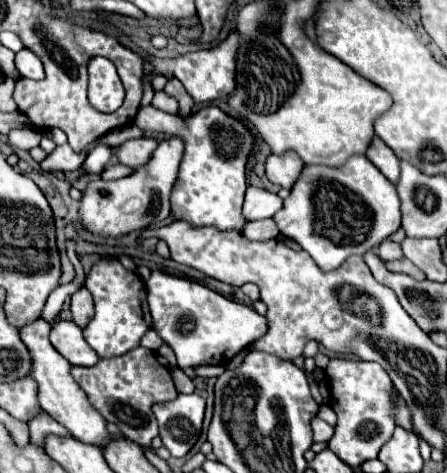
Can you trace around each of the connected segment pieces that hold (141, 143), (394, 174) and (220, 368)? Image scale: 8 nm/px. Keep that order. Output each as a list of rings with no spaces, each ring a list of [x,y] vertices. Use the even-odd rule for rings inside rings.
[[[140,137],[140,139],[130,139],[124,141],[116,151],[118,151],[118,159],[124,165],[132,165],[134,169],[138,169],[142,163],[146,163],[146,159],[150,159],[154,147],[158,145],[156,139],[152,137]]]
[[[374,137],[366,149],[366,157],[392,181],[398,181],[400,175],[400,161],[398,157],[390,151],[390,147],[386,147],[386,143],[382,143],[382,139]]]
[[[200,365],[196,367],[198,377],[220,377],[226,371],[224,365]]]

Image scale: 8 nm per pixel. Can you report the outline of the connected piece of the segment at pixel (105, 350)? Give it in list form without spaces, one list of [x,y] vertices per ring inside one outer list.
[[[102,259],[86,277],[86,289],[92,293],[96,315],[84,329],[84,339],[100,359],[124,355],[140,345],[142,335],[152,329],[152,317],[146,303],[146,287],[132,271],[126,271],[116,259]]]

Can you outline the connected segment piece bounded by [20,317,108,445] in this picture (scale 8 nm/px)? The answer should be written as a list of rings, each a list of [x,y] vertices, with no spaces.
[[[38,317],[36,321],[32,321],[20,329],[20,339],[28,347],[30,359],[32,359],[30,377],[38,383],[38,403],[52,419],[56,419],[60,425],[64,425],[72,433],[72,437],[76,437],[84,443],[102,445],[108,439],[106,421],[88,403],[86,393],[80,389],[80,385],[70,375],[70,363],[66,363],[66,359],[62,359],[62,355],[58,355],[58,351],[54,351],[52,343],[48,341],[48,335],[50,335],[50,323],[44,321],[42,317]]]

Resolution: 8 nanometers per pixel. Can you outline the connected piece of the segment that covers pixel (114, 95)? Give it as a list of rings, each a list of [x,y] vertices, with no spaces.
[[[94,57],[88,65],[90,85],[88,85],[88,99],[90,103],[102,113],[114,113],[126,97],[124,85],[116,73],[116,67],[110,59]]]

